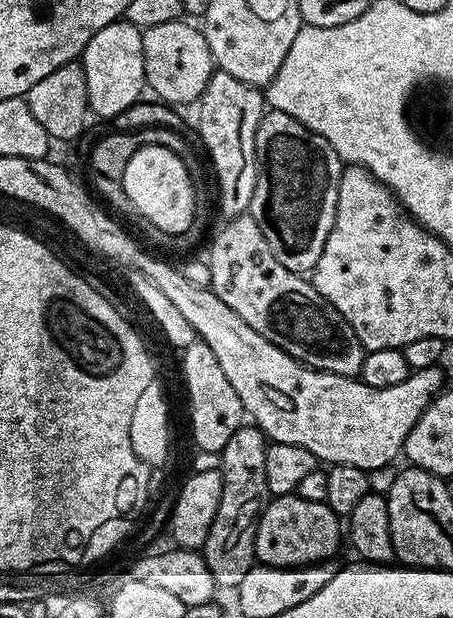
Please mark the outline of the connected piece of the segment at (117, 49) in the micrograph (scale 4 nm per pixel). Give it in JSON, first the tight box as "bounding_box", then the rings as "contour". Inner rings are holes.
{"bounding_box":[80,19,147,119],"contour":[[[125,19],[113,21],[86,43],[80,64],[84,79],[88,83],[89,112],[98,117],[113,119],[128,107],[132,107],[143,96],[147,88],[144,71],[143,30]],[[143,89],[143,93],[142,93]]]}

